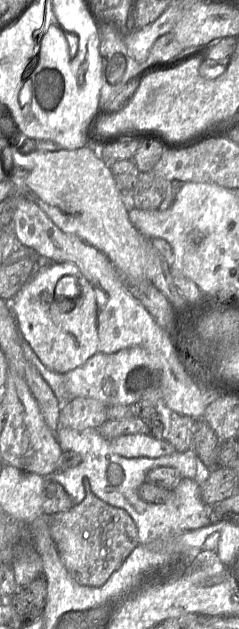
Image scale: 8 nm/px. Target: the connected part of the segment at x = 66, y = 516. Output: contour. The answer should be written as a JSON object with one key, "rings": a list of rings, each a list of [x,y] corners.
{"rings":[[[104,502],[75,504],[67,512],[50,517],[50,529],[61,561],[80,585],[100,587],[140,544],[133,519],[120,508]]]}

